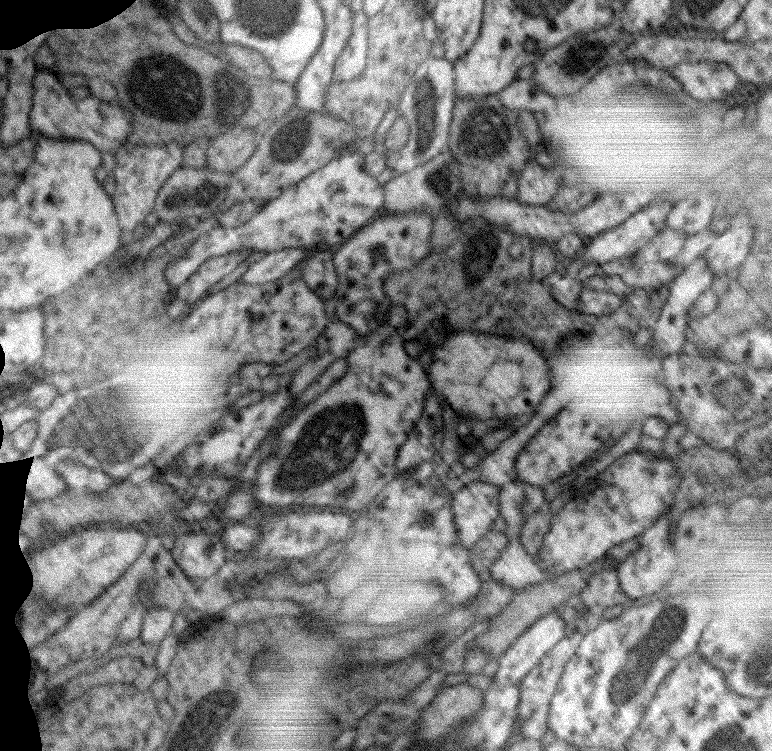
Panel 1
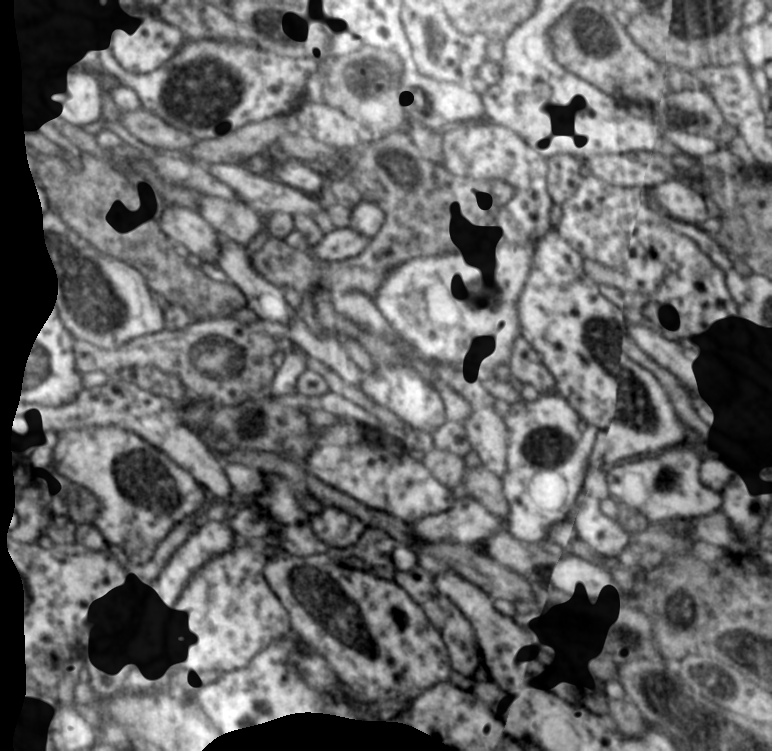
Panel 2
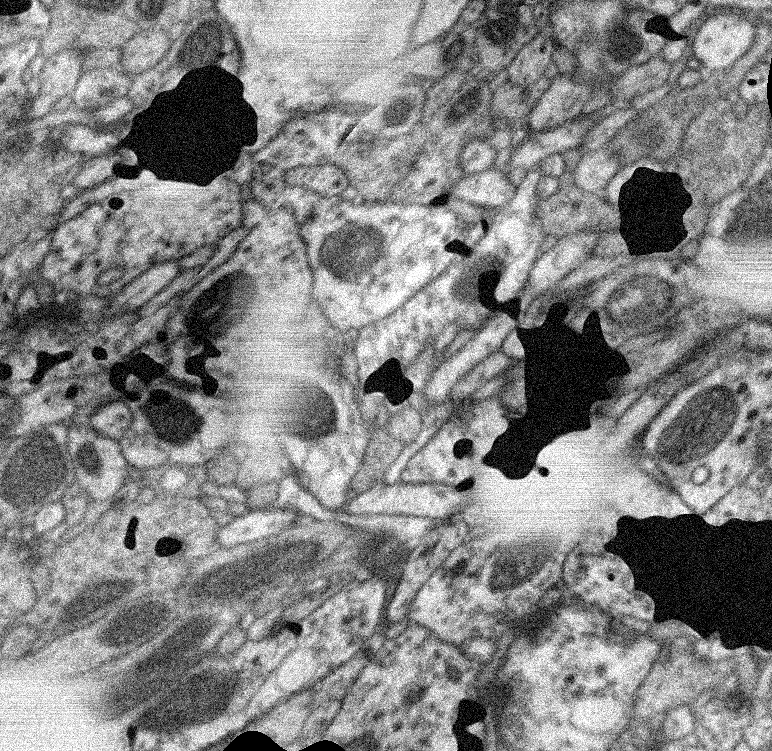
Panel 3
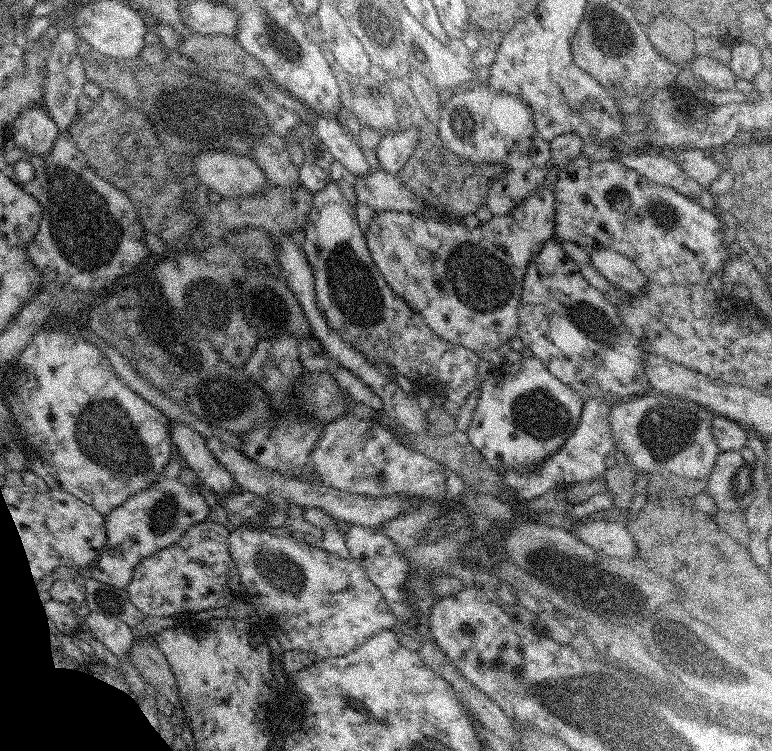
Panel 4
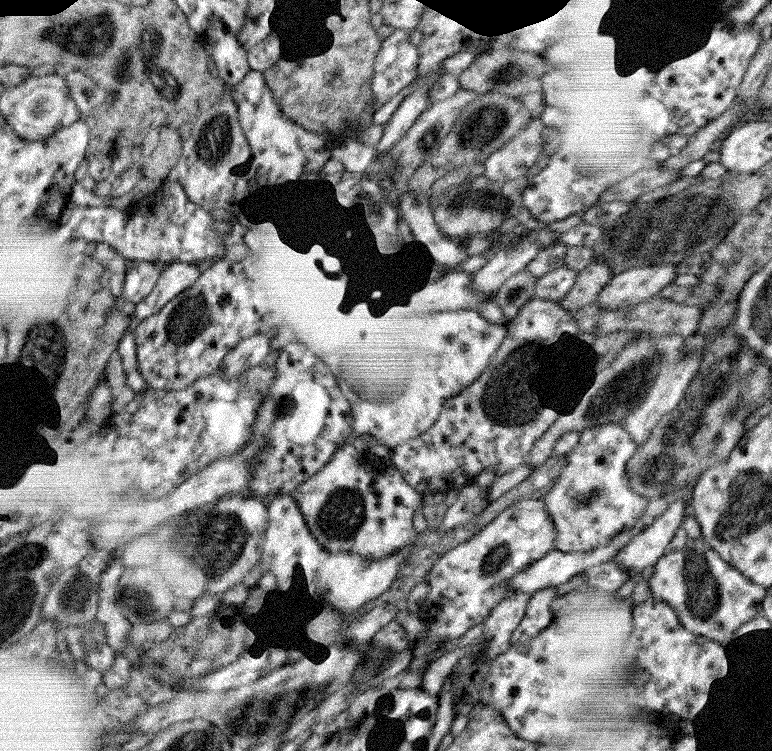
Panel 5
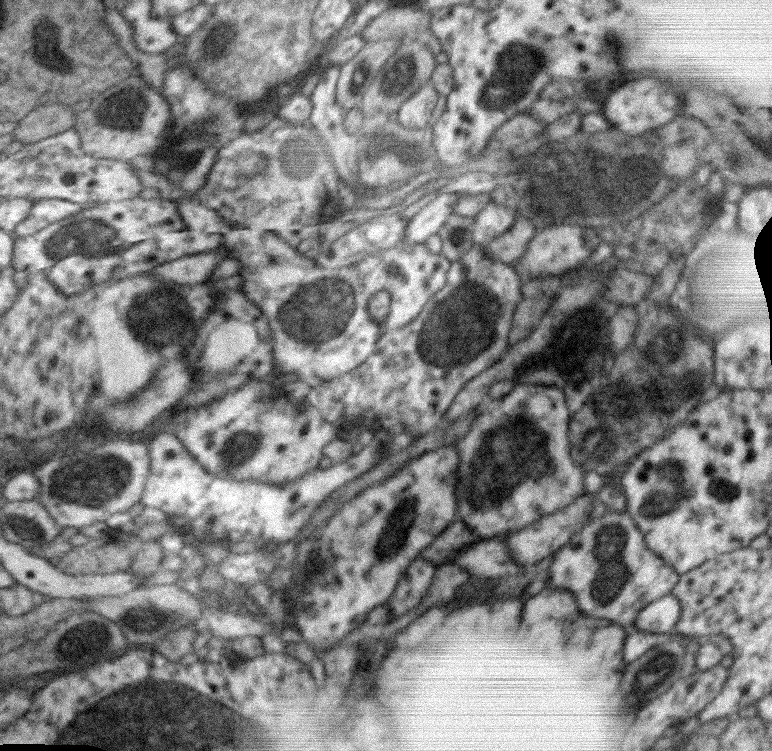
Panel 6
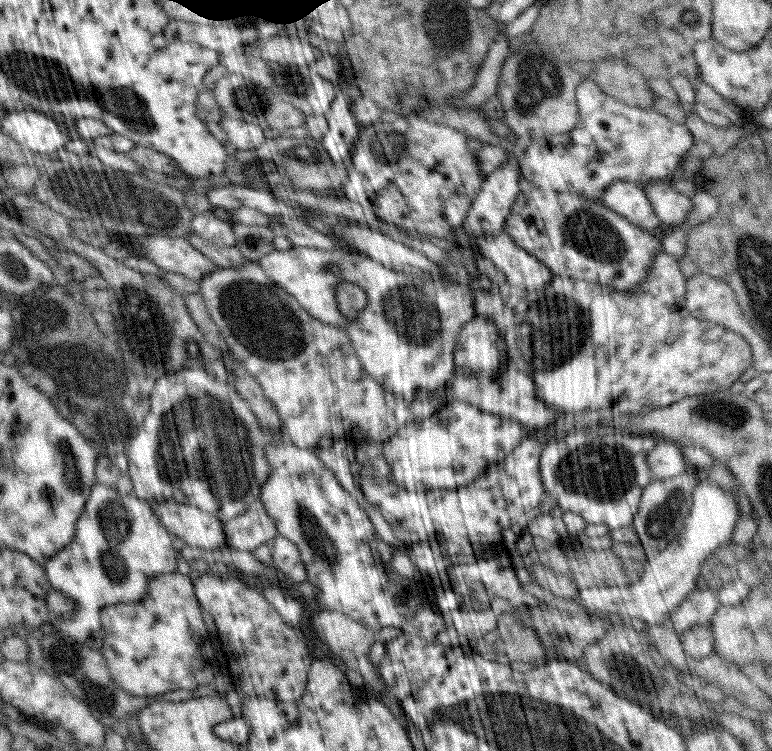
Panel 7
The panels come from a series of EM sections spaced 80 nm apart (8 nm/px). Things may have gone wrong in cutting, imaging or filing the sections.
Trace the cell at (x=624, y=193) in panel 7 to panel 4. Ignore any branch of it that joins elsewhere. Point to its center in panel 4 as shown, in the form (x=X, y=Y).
(x=659, y=169)

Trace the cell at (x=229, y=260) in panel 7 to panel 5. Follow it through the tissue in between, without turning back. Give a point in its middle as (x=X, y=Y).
(x=591, y=280)

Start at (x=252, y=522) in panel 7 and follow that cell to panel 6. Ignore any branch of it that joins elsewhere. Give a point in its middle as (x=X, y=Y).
(x=485, y=561)

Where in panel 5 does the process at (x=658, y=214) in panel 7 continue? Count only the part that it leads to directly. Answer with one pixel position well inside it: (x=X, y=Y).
(x=140, y=281)

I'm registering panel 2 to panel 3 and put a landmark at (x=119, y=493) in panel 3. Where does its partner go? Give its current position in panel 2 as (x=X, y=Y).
(x=729, y=545)

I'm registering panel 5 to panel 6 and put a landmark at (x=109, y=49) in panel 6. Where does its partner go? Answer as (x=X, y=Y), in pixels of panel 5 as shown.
(x=200, y=73)

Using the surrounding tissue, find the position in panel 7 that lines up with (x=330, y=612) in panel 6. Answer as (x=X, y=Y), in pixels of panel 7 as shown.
(x=369, y=596)

